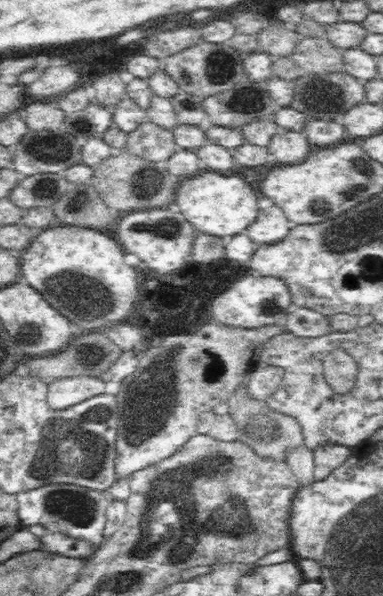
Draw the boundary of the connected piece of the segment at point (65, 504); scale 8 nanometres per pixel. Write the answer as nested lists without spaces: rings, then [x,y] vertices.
[[[49,484],[31,491],[16,493],[18,520],[22,527],[41,524],[47,532],[62,534],[89,544],[91,554],[102,550],[108,538],[104,535],[108,501],[102,491],[75,484]]]

